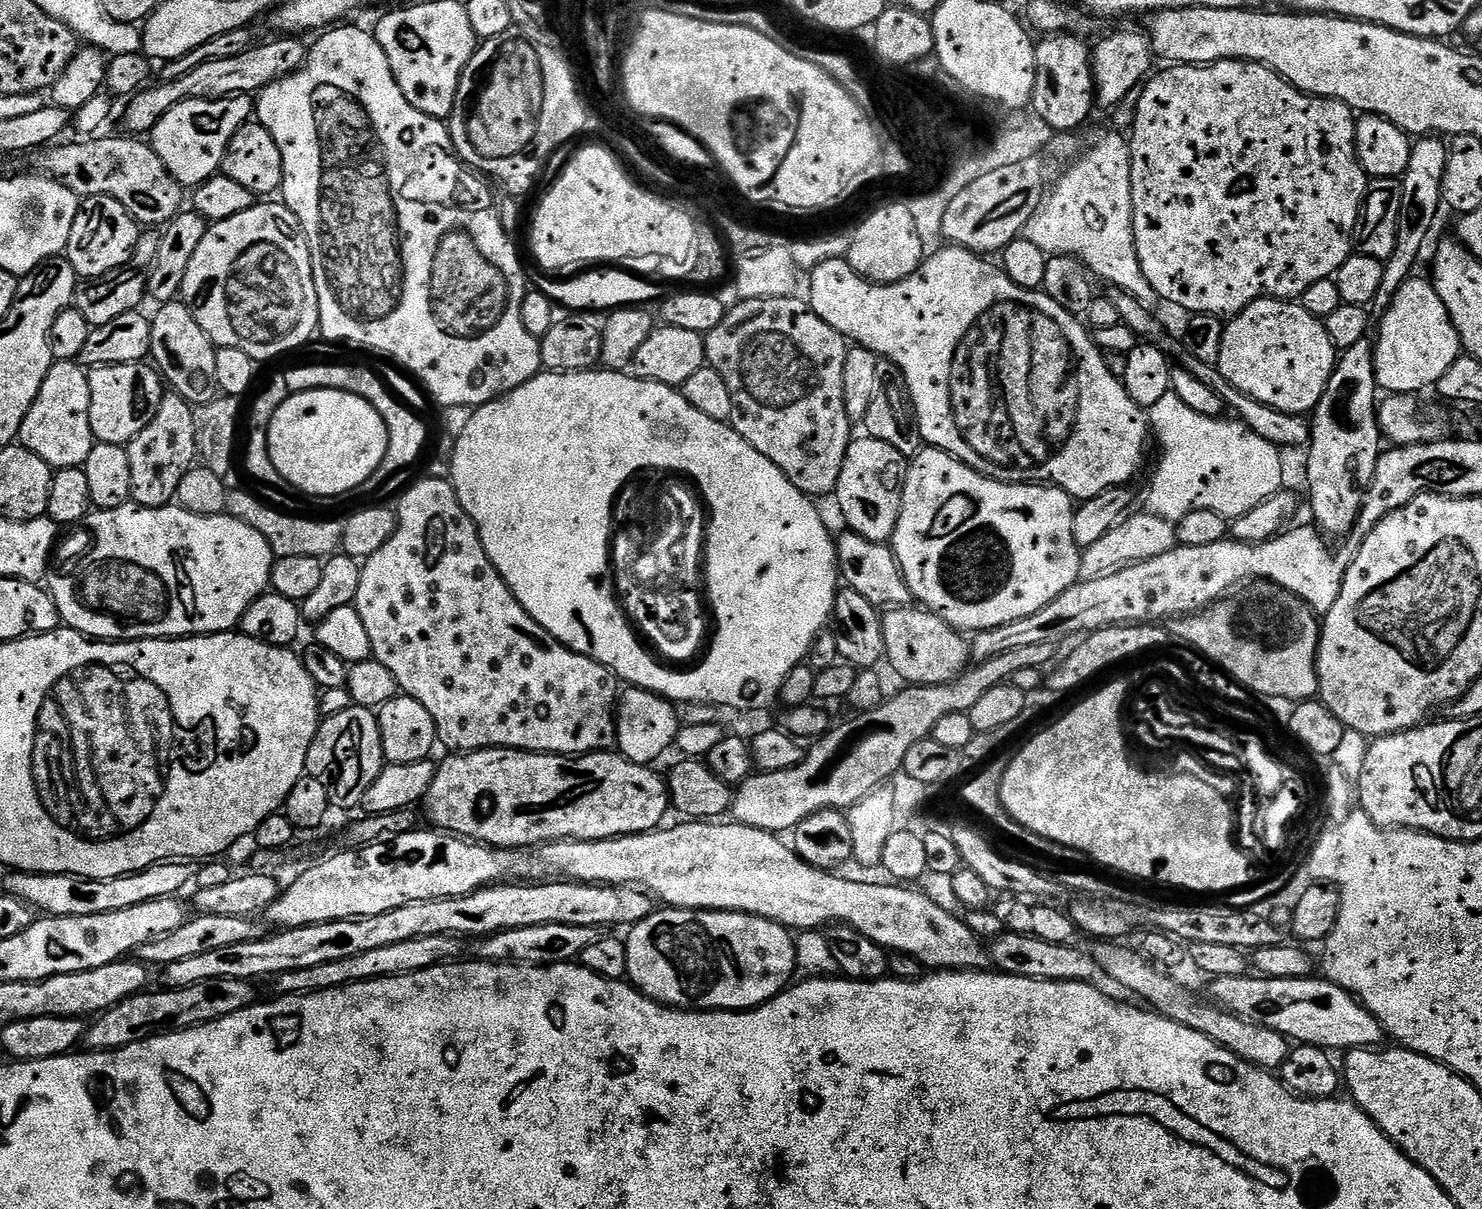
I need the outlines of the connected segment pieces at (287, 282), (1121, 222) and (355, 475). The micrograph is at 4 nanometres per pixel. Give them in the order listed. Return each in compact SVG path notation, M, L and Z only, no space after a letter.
M256 202L250 210L234 214L234 218L215 221L202 238L186 278L180 287L182 302L194 314L194 322L206 330L217 348L233 348L250 354L257 362L272 360L283 352L300 348L320 326L318 294L314 290L314 274L310 246L300 228L298 218L283 202Z
M1104 136L1082 156L1072 162L1077 164L1069 163L1068 170L1053 188L1051 185L1046 201L1024 227L1023 239L1050 258L1069 255L1081 260L1093 275L1106 280L1111 287L1130 293L1145 306L1152 306L1159 301L1159 296L1142 273L1134 246L1129 141L1125 137L1123 140L1120 136Z
M329 388L292 393L268 427L268 449L278 474L310 498L355 493L382 466L387 445L386 422L366 398Z

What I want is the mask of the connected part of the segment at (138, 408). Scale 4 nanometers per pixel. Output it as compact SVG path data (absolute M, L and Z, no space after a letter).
M147 363L115 364L102 366L88 372L90 382L90 430L93 441L101 444L123 444L131 440L158 414L162 398L166 394L166 384L155 367Z

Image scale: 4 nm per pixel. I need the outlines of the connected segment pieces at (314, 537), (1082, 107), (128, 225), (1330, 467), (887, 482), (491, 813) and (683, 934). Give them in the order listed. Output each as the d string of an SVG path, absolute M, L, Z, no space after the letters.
M236 490L228 493L227 515L232 516L238 522L246 522L246 526L250 526L250 530L258 530L258 534L262 534L262 538L266 538L266 542L270 546L273 557L279 558L327 558L341 551L344 543L344 520L311 520L308 514L293 514L278 508L273 508L271 504L265 502L259 495L251 496L248 492L236 492Z
M1048 34L1036 44L1036 77L1030 101L1031 111L1040 115L1056 134L1068 134L1088 120L1096 99L1092 76L1093 49L1076 34Z
M90 196L81 203L74 218L66 258L74 266L77 277L101 276L115 268L124 267L131 260L141 235L141 225L136 223L122 202L109 196Z
M1364 337L1352 348L1347 348L1337 361L1330 382L1323 392L1319 405L1313 409L1310 420L1308 458L1306 460L1306 482L1309 486L1310 506L1316 521L1315 525L1327 536L1351 535L1359 520L1360 510L1372 488L1374 472L1380 457L1384 440L1380 430L1376 382L1375 339Z
M869 435L863 439L853 439L848 445L846 458L842 462L842 474L836 483L834 501L851 531L875 544L888 544L898 526L909 461L886 442L878 442Z
M484 748L480 752L466 752L463 754L448 754L445 755L445 760L439 761L434 776L434 782L430 786L428 795L426 797L426 805L428 804L428 816L433 820L435 827L445 834L459 836L465 840L470 840L478 844L486 844L490 848L531 848L538 844L551 844L554 840L612 840L615 836L636 836L640 832L655 832L665 823L664 815L670 812L670 797L668 794L668 785L663 775L659 776L655 772L655 767L646 764L636 764L633 760L627 760L625 756L621 756L612 750L605 750L603 752L590 752L582 756L557 756L547 752L522 752L518 748Z
M667 906L653 911L651 916L642 922L631 925L627 929L626 943L628 945L628 975L632 987L636 988L644 996L655 1000L657 1004L663 1004L670 1008L681 1010L699 1010L701 1012L743 1012L750 1008L759 1008L761 1004L767 1004L785 991L793 983L796 976L796 941L793 933L784 928L778 922L767 920L761 916L751 916L745 912L706 912L694 908L670 908Z

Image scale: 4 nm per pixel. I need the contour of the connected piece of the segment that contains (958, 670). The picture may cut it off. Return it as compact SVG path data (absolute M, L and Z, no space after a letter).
M923 607L889 608L883 613L880 625L886 664L905 680L905 685L950 684L969 667L969 641L957 629Z

